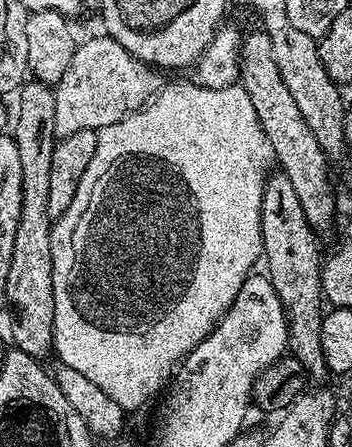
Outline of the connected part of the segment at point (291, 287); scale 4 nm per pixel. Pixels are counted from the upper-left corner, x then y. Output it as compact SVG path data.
M275 172L267 179L261 196L262 257L267 258L265 273L270 278L275 295L281 300L287 315L287 344L290 357L301 360L308 379L328 377L325 352L321 348L321 328L325 317L323 297L323 271L321 250L317 234L312 230L302 212L297 191L282 172Z

